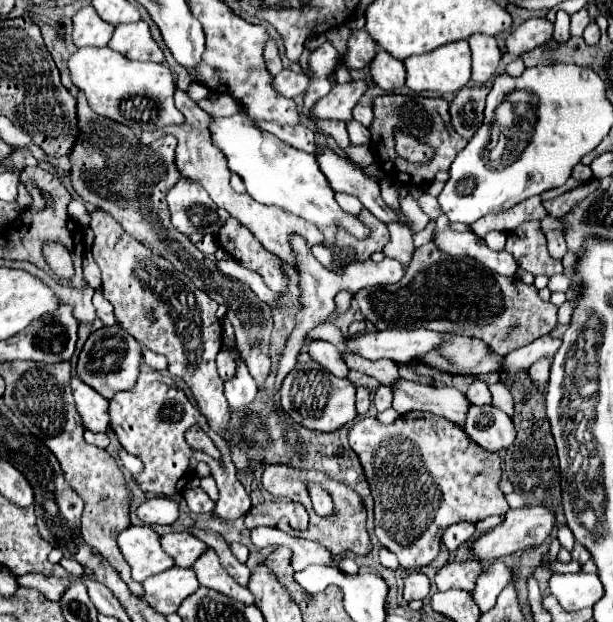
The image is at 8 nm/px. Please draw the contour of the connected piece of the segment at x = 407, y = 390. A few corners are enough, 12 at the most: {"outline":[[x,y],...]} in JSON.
{"outline":[[399,380],[393,408],[433,412],[463,428],[471,402],[457,388]]}

